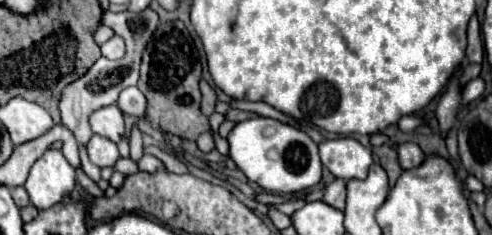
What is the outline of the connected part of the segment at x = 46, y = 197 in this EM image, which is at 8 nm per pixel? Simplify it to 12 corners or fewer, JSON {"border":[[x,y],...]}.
{"border":[[51,148],[25,182],[39,210],[59,204],[75,188],[75,170]]}

